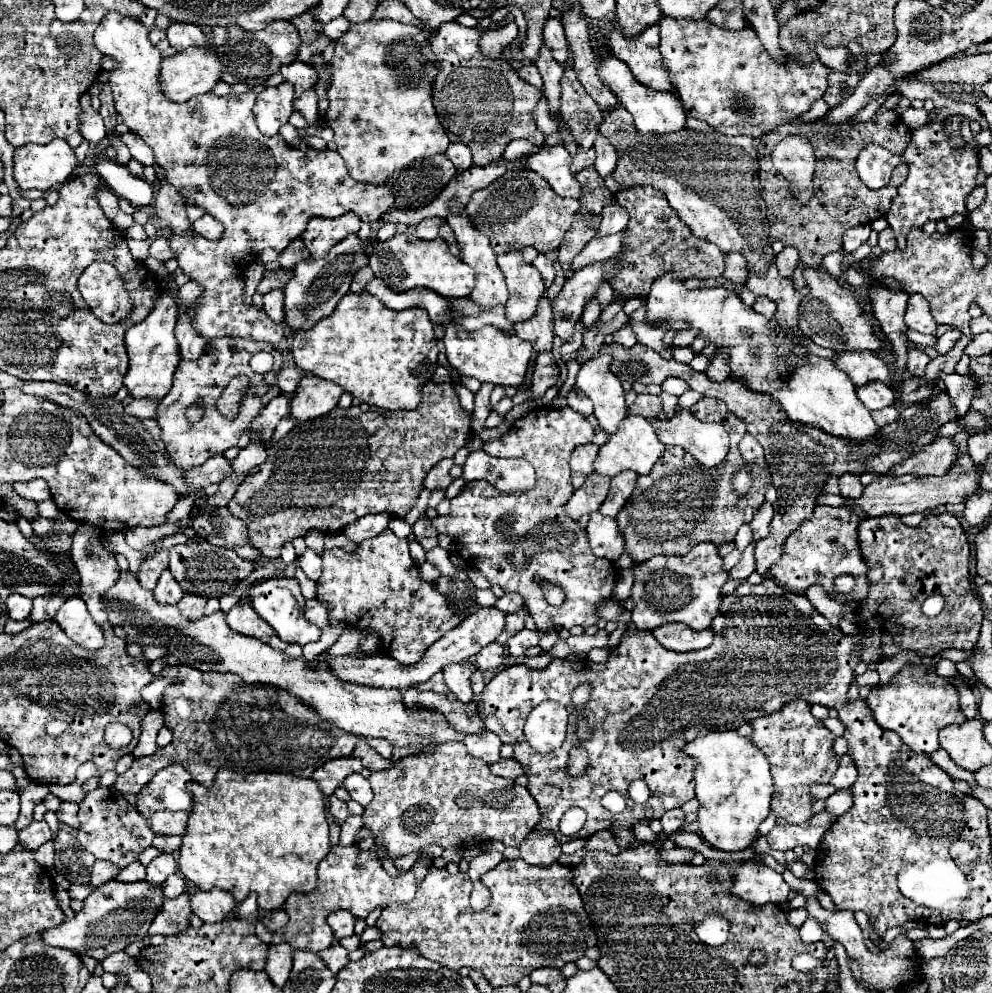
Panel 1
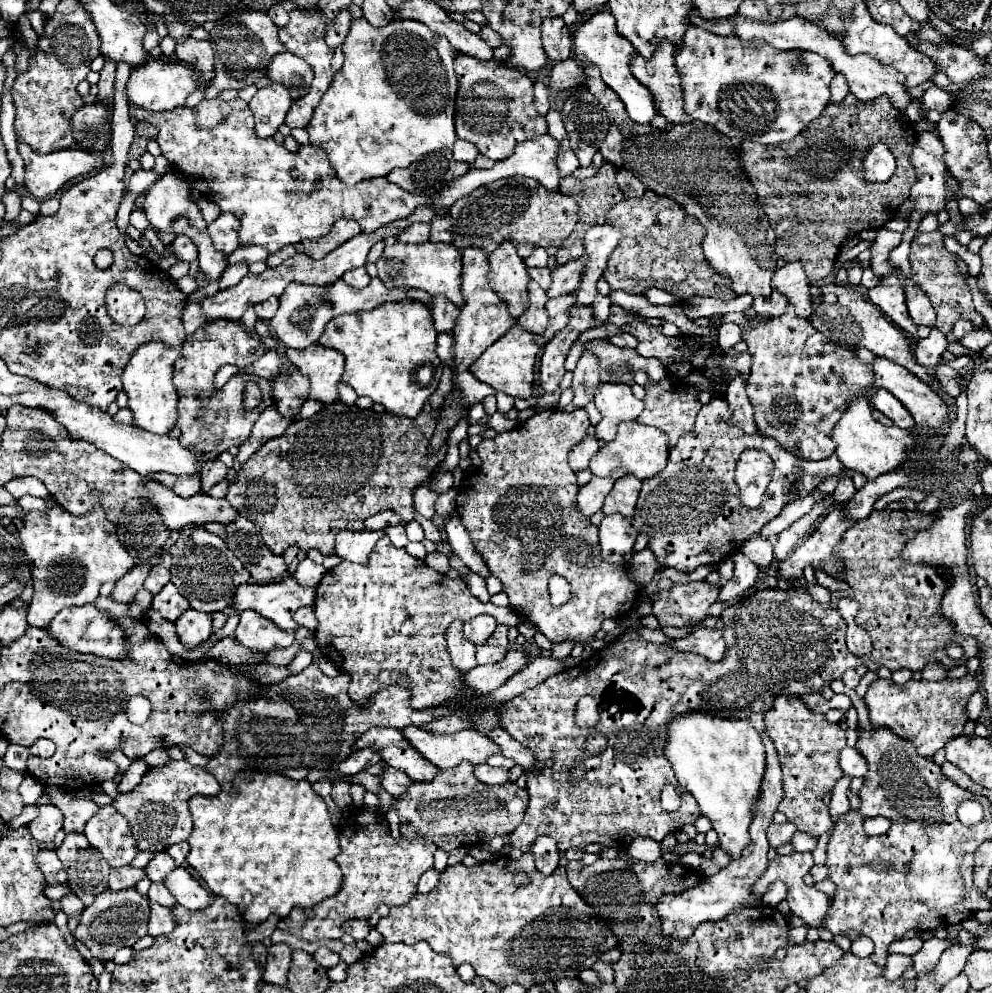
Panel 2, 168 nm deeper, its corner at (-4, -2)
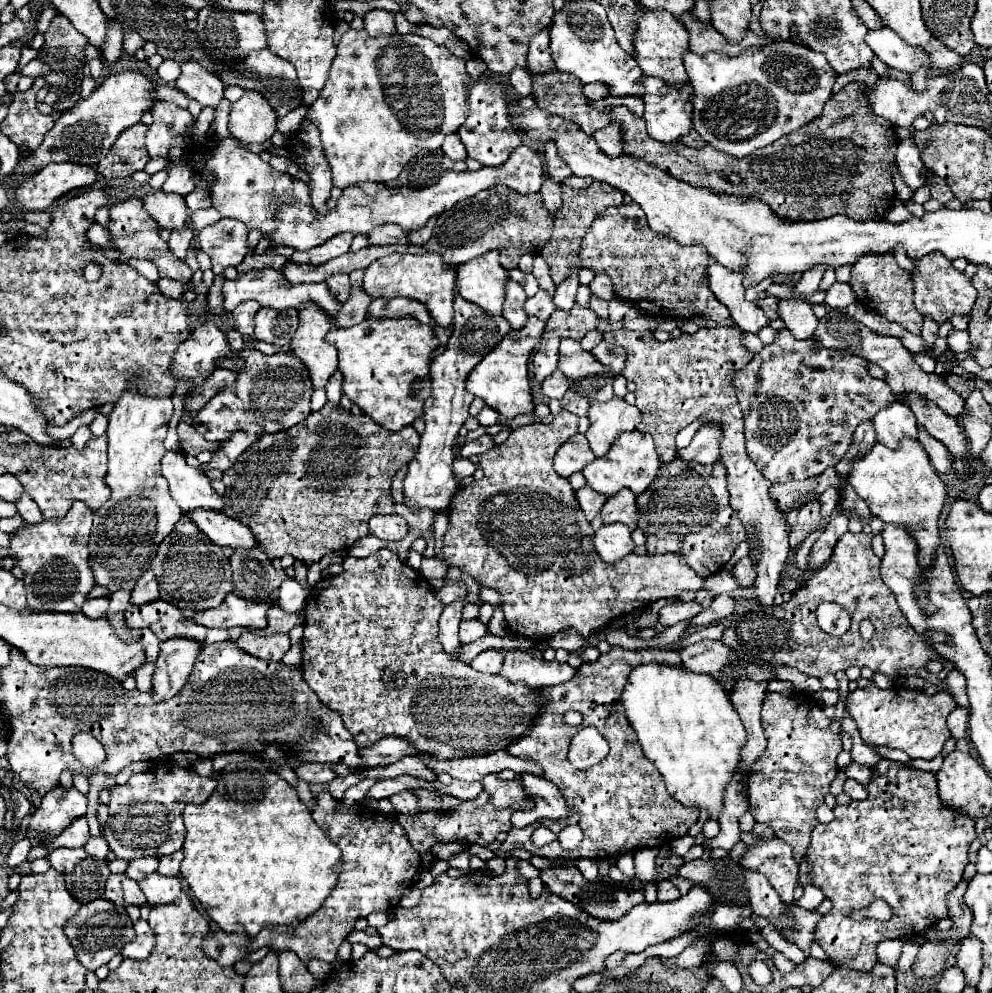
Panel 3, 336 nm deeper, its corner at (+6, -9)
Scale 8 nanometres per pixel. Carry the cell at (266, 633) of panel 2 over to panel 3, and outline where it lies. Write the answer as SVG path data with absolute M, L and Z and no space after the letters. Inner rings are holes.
M241 628L241 630L243 630L241 636L235 640L237 646L241 650L245 650L247 654L259 658L259 660L279 662L283 658L283 654L291 646L287 634L267 634L267 636L259 636L251 628Z

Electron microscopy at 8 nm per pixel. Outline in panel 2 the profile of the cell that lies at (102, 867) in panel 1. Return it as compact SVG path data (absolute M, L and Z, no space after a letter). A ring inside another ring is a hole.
M121 867L121 869L113 869L111 877L109 877L109 887L111 889L131 889L137 885L137 881L141 881L145 875L143 869L137 867Z

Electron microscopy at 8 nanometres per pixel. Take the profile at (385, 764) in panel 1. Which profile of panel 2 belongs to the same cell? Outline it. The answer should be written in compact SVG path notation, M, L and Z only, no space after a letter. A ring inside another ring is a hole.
M387 767L383 773L383 787L393 797L399 797L405 793L405 789L411 785L411 779L403 771L395 771L393 767Z

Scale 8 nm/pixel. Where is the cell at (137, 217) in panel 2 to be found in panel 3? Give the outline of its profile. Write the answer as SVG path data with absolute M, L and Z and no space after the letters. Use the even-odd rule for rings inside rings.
M131 198L127 202L111 206L109 208L109 216L111 216L109 232L113 236L115 248L121 250L125 254L125 258L145 258L145 260L151 260L157 266L161 278L167 276L167 278L175 278L175 280L181 280L181 282L187 282L191 278L193 272L189 270L189 266L183 260L177 260L171 254L167 242L163 242L161 236L159 236L159 226L153 222L153 218L147 212L143 212L141 202L137 198Z

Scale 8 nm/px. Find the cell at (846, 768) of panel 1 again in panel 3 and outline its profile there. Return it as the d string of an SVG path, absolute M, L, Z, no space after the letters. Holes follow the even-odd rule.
M851 762L849 766L845 766L845 776L857 780L863 786L867 786L869 780L871 780L871 768L863 766L863 764L857 764L857 762Z

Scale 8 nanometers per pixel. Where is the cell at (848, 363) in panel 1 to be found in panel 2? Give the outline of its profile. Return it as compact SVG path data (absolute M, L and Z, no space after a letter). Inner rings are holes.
M877 357L873 361L873 371L875 371L875 387L881 387L881 389L887 389L889 393L893 393L913 415L917 427L929 427L929 429L937 429L941 425L945 425L945 421L949 419L949 407L947 403L943 401L943 397L933 391L927 383L919 381L913 373L909 373L905 367L899 367L883 357Z

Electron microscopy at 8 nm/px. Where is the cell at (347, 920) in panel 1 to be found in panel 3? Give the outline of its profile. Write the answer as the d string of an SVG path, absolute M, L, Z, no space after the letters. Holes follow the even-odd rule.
M365 928L365 930L353 930L351 934L347 934L347 938L345 938L347 942L351 942L351 944L365 944L365 946L369 946L369 948L377 948L377 946L381 946L381 938L379 938L379 934L377 934L377 930L375 928Z

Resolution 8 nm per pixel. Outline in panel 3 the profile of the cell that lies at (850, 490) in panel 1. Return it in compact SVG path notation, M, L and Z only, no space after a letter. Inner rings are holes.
M831 488L831 490L825 490L821 496L819 496L819 504L821 504L821 514L823 516L831 516L837 506L839 506L839 490L837 488Z

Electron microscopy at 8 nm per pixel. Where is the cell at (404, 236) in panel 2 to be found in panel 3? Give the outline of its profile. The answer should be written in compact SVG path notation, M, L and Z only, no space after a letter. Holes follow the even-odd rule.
M387 224L387 226L379 226L369 234L371 244L375 246L385 246L385 244L407 244L407 232L403 232L399 226L395 224Z

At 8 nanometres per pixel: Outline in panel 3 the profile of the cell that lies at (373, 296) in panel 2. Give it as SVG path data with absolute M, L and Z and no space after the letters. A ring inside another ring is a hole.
M265 268L265 270L257 270L257 272L245 272L241 274L237 280L227 280L223 284L223 296L225 296L225 310L233 312L237 304L245 302L245 300L255 300L261 306L269 306L269 308L277 308L277 310L285 310L285 308L301 308L305 304L317 304L331 320L333 326L337 326L337 316L341 312L341 302L331 294L331 290L327 290L325 282L317 282L317 284L303 284L303 286L287 286L287 282L283 282L283 274L279 274L279 270L273 268Z

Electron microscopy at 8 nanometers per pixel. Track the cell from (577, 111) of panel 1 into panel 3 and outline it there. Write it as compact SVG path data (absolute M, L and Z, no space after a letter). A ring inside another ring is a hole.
M551 140L545 142L545 164L547 164L547 174L551 174L551 178L555 178L557 182L563 182L565 178L573 176L571 168L563 162L563 158L559 158L557 146Z

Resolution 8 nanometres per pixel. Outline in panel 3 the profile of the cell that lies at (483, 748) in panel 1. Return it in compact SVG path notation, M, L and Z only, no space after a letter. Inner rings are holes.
M487 774L487 778L483 778L483 786L491 796L491 802L497 808L507 808L513 804L519 804L521 800L527 798L523 786L519 780L501 780L497 774Z

